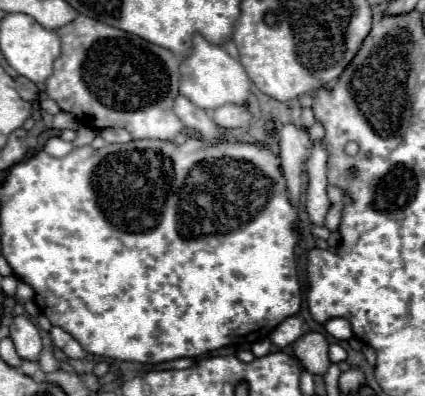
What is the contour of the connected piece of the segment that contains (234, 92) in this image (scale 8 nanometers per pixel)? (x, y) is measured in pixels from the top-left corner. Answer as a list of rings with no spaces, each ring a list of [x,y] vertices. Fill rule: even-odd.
[[[194,34],[192,52],[180,64],[180,94],[204,110],[214,110],[230,102],[246,104],[250,96],[250,78],[242,64],[234,60],[222,46],[210,44],[204,36]]]

